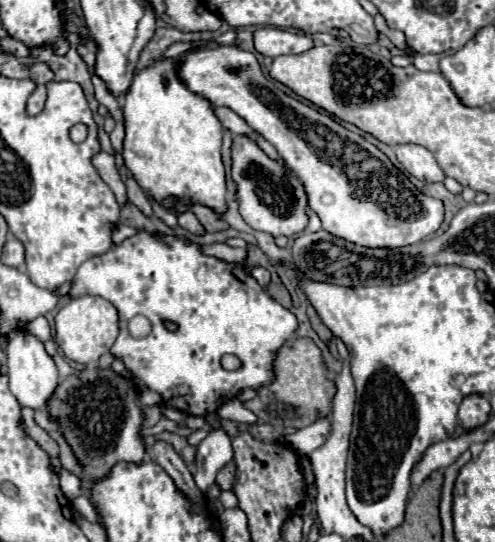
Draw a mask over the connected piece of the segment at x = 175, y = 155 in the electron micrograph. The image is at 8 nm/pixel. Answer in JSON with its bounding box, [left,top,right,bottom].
[122,59,226,213]

